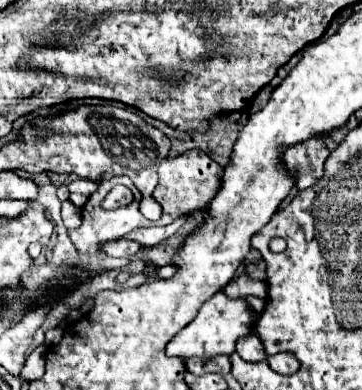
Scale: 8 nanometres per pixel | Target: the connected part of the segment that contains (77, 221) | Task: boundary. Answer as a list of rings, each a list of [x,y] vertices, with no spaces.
[[[69,200],[63,202],[63,210],[61,210],[61,218],[67,230],[79,228],[81,226],[81,210],[77,206],[73,206]]]

